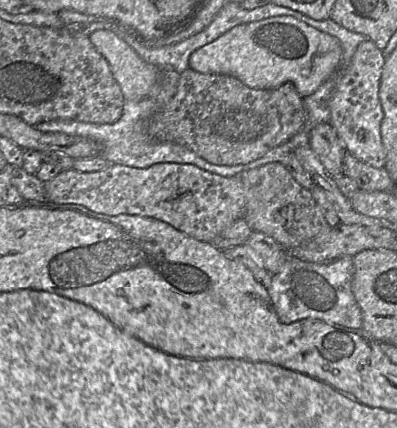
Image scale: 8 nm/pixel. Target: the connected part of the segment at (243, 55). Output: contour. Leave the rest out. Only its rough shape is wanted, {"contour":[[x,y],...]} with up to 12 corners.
{"contour":[[291,16],[233,27],[189,67],[304,98],[340,69],[338,39]]}

